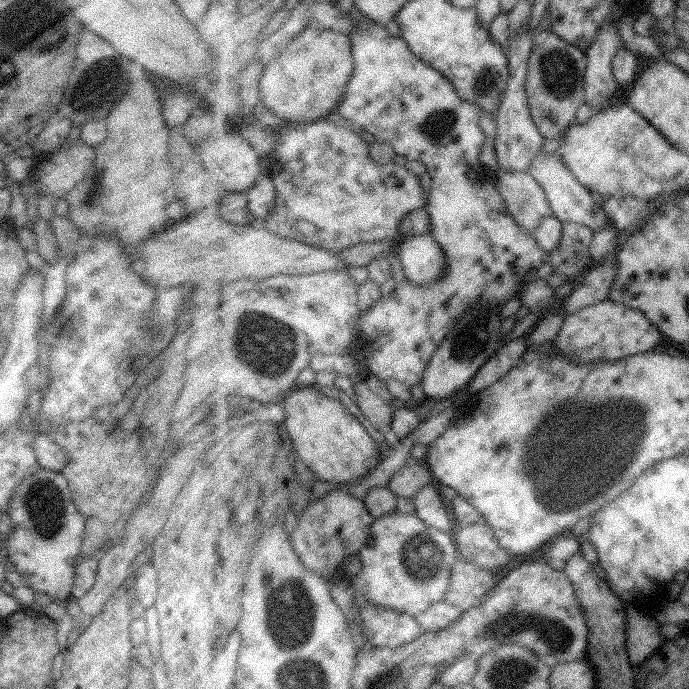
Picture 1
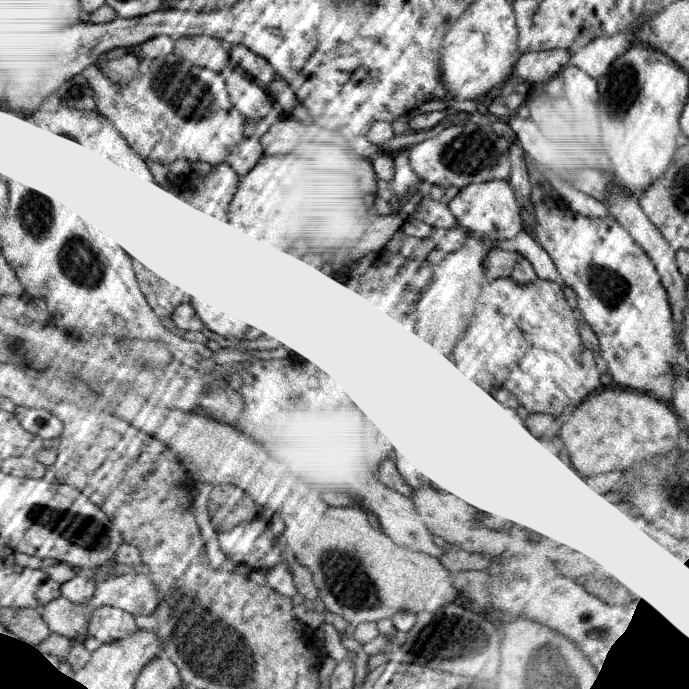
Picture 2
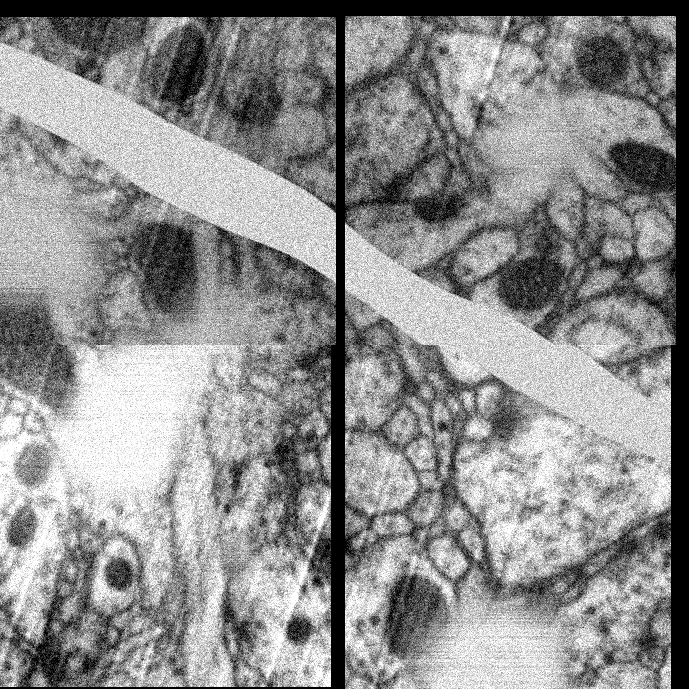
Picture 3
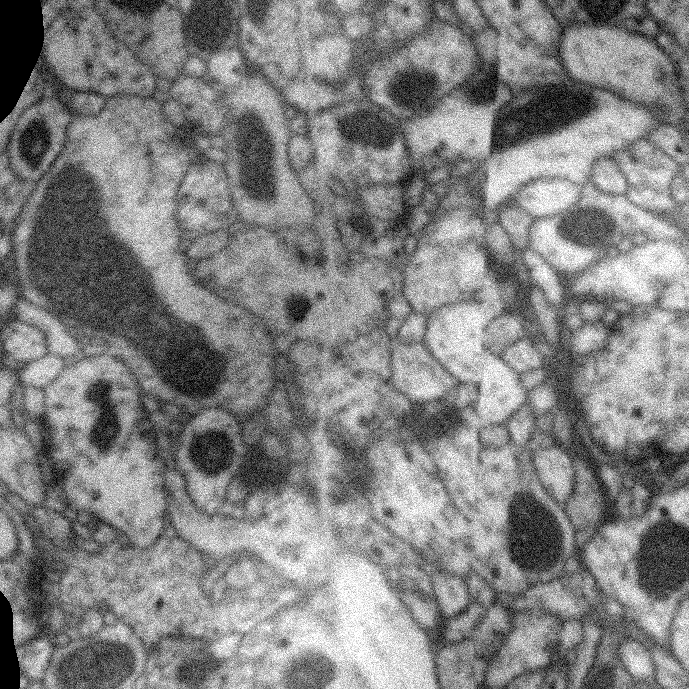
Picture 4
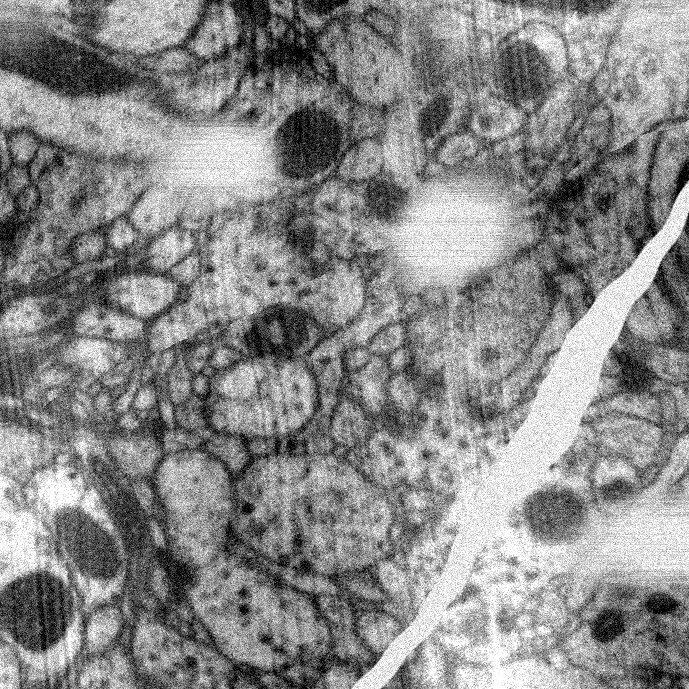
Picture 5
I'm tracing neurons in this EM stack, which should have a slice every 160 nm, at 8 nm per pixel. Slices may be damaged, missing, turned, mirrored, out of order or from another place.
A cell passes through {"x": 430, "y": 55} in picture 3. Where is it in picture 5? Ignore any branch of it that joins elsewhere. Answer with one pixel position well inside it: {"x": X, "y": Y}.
{"x": 221, "y": 30}

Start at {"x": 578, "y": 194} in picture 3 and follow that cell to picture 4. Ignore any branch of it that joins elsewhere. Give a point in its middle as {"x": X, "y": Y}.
{"x": 609, "y": 177}

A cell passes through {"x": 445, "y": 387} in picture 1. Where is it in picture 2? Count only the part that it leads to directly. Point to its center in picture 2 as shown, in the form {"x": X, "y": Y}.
{"x": 460, "y": 155}

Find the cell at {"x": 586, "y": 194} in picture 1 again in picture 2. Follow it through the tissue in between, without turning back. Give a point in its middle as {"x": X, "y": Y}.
{"x": 581, "y": 90}

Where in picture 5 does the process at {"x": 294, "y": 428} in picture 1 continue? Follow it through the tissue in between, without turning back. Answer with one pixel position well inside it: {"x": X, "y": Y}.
{"x": 263, "y": 396}

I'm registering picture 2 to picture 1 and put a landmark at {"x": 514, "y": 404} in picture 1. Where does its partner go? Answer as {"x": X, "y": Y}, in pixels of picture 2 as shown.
{"x": 409, "y": 84}

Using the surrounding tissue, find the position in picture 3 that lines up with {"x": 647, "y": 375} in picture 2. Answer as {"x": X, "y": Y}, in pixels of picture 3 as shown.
{"x": 430, "y": 32}

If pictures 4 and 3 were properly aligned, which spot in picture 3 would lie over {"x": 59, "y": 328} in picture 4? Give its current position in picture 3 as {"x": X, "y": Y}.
{"x": 1, "y": 390}

